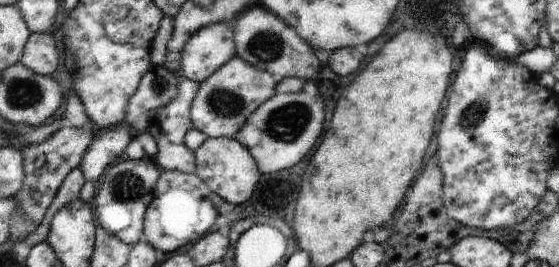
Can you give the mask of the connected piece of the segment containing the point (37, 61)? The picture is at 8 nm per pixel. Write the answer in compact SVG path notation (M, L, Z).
M32 34L22 62L42 76L54 76L54 72L62 68L56 52L56 40L46 34Z

